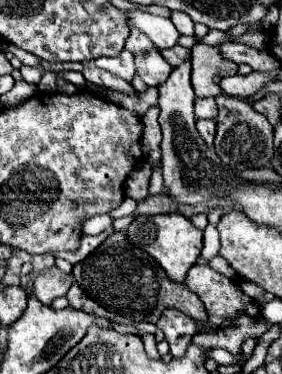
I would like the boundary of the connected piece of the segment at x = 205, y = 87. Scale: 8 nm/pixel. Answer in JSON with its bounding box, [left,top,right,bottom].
[192,43,238,97]

